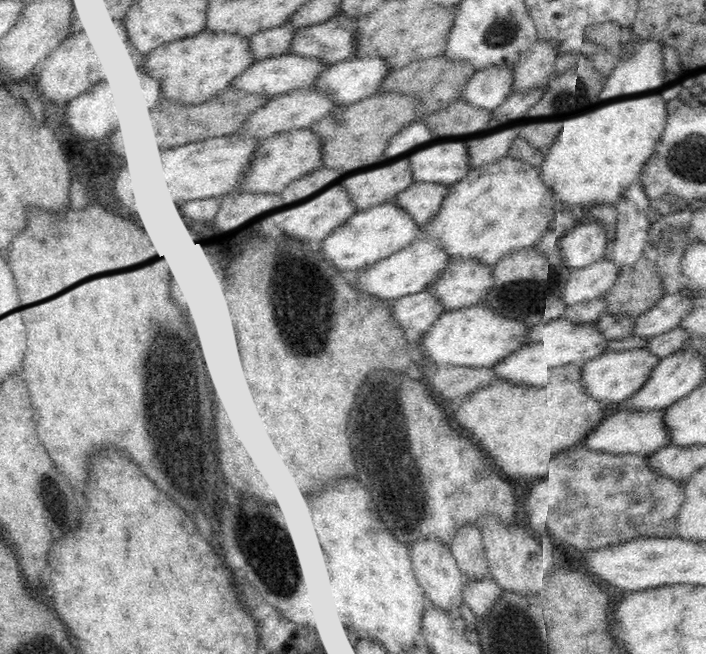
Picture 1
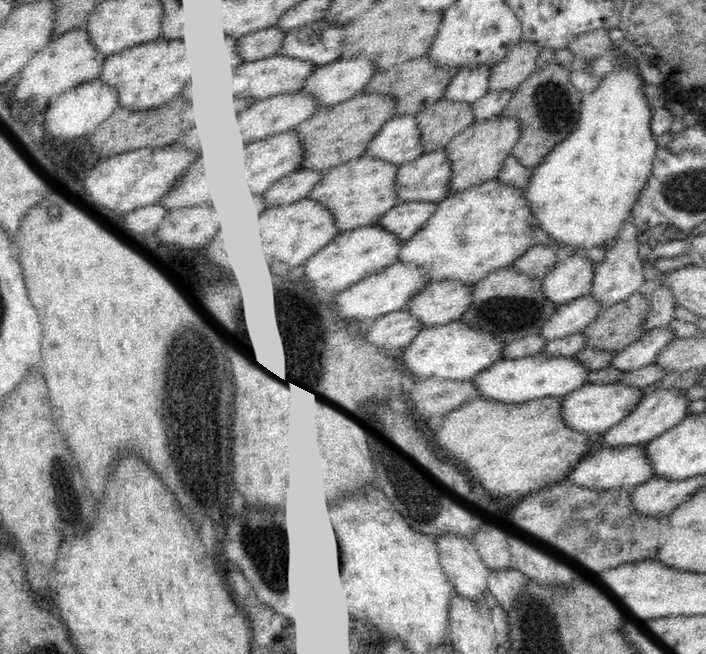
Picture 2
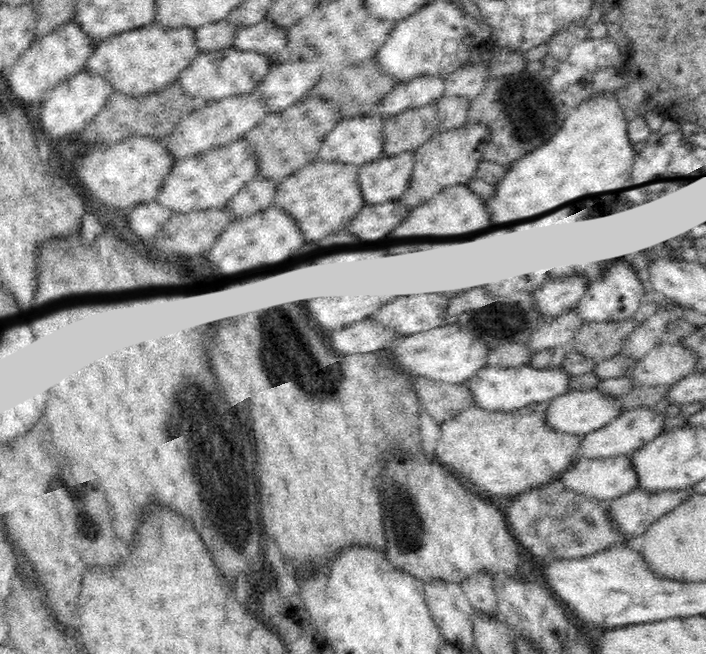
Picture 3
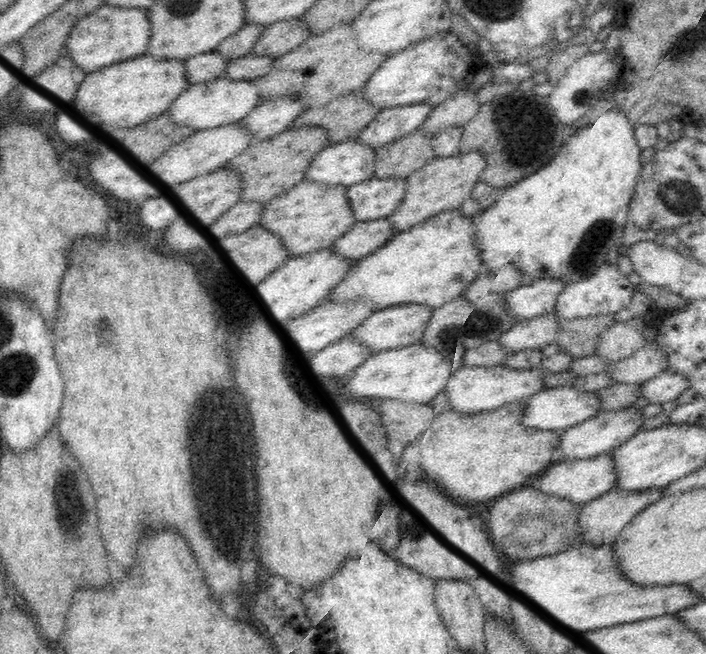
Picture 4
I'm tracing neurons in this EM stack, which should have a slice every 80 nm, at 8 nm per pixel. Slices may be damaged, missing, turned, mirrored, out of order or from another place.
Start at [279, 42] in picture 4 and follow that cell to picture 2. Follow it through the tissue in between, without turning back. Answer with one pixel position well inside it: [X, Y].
[348, 6]

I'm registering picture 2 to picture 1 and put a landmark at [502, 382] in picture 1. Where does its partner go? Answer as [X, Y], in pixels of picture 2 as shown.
[491, 392]

